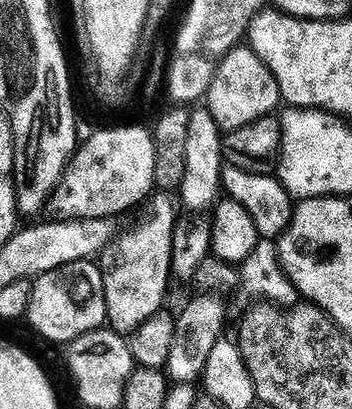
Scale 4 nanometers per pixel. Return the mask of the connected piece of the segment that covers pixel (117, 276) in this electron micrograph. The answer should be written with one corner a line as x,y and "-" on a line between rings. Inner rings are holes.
163,203
156,209
155,215
143,219
128,235
120,234
119,264
115,272
106,276
106,296
110,330
124,336
130,336
149,317
164,310
167,299
167,286
173,277
172,259
175,255
175,207

